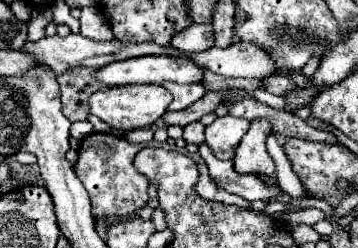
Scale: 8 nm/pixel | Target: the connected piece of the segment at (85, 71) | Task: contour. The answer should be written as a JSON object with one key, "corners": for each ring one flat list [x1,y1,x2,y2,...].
{"corners":[[73,66,65,70,61,76,57,76,57,82,61,86,61,102,63,102,63,114,69,122,87,120,89,106,87,100,97,90,107,90,107,84,101,84,95,78,95,72,99,68,85,68,85,66]]}

